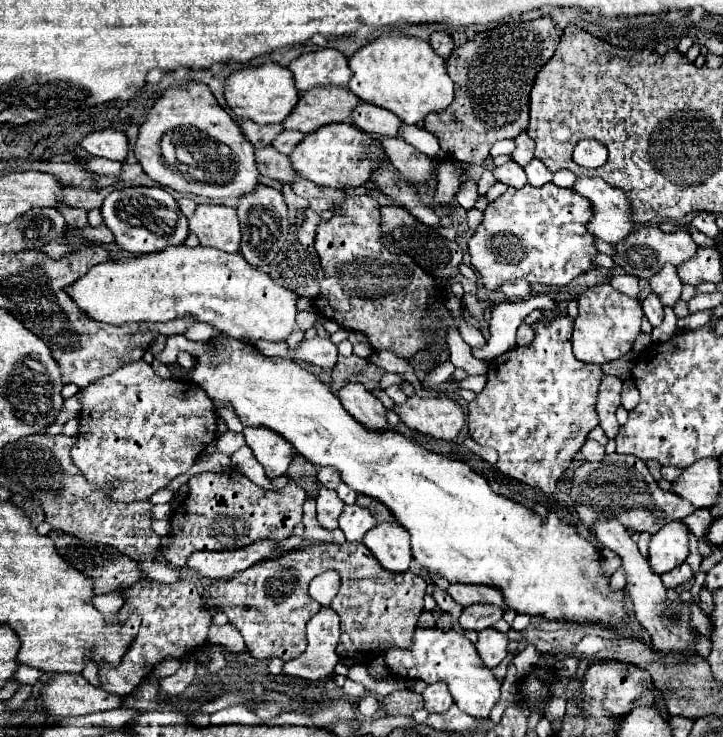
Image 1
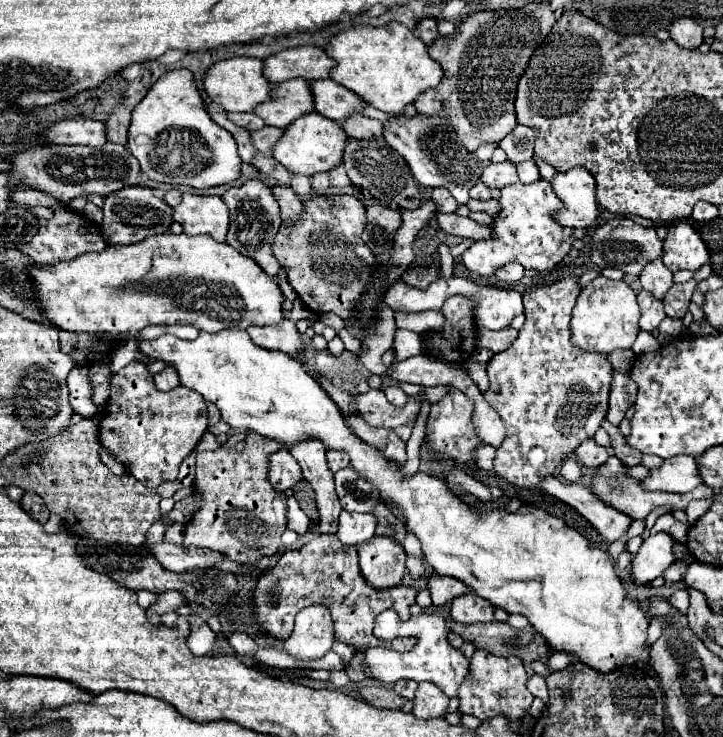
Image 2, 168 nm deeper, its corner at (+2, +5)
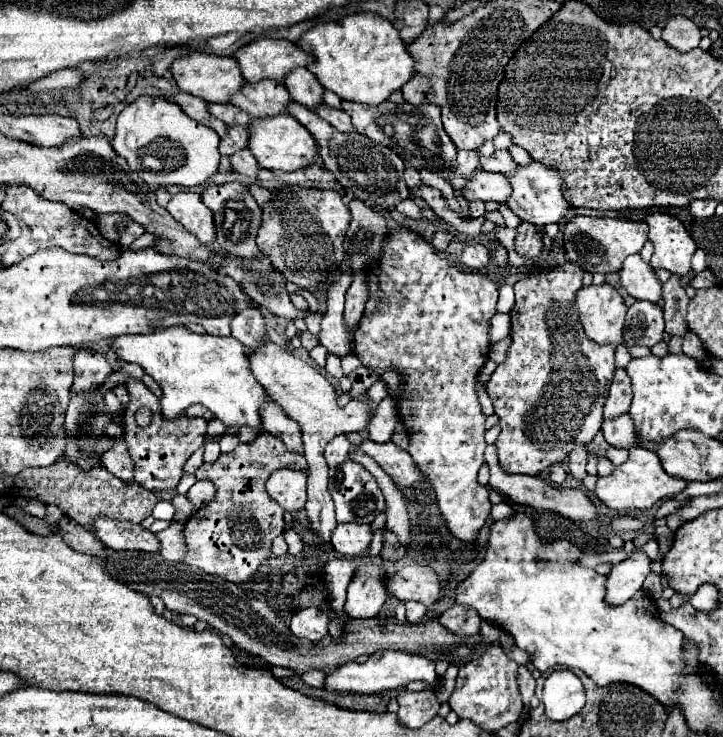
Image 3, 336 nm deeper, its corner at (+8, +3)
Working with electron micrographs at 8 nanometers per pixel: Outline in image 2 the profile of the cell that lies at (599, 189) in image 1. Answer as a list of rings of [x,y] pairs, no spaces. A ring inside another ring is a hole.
[[[575,167],[569,171],[559,171],[551,179],[551,187],[563,203],[563,207],[553,213],[559,225],[595,227],[599,221],[599,205],[595,199],[595,179],[587,169]]]

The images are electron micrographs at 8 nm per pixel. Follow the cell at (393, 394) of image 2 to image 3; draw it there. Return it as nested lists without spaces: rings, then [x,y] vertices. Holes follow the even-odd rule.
[[[385,397],[373,413],[373,421],[369,425],[369,439],[389,441],[393,435],[395,423],[397,423],[397,403],[395,399]]]

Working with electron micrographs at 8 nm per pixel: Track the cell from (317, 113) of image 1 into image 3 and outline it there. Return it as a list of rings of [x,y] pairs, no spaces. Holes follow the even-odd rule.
[[[259,81],[255,85],[247,83],[231,99],[231,103],[241,111],[249,113],[249,117],[253,119],[265,119],[289,113],[287,107],[291,103],[291,95],[285,85],[277,85],[277,81]]]

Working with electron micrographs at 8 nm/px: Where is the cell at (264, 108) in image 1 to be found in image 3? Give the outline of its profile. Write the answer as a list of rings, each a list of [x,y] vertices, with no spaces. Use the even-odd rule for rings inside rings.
[[[189,53],[173,61],[171,73],[179,85],[181,91],[191,93],[207,103],[229,103],[231,97],[243,89],[245,79],[239,71],[239,63],[235,57],[219,57],[219,55],[207,55],[207,53]]]

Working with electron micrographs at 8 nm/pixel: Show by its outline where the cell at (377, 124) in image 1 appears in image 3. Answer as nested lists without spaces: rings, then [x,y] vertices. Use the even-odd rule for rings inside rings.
[[[293,69],[285,79],[285,87],[291,93],[293,101],[301,103],[311,111],[315,111],[317,105],[323,105],[325,87],[307,69]]]

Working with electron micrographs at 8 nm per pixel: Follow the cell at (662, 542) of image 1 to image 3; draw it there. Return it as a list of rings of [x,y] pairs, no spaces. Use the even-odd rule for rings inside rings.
[[[643,551],[631,553],[625,561],[613,565],[607,575],[607,597],[609,605],[619,605],[629,601],[643,585],[645,577],[651,573],[651,559]]]

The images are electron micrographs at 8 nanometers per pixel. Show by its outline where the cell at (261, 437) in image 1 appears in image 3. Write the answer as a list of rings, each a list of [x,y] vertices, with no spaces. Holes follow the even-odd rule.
[[[277,469],[267,481],[267,493],[285,511],[303,509],[307,501],[305,487],[307,487],[307,475],[295,469]]]

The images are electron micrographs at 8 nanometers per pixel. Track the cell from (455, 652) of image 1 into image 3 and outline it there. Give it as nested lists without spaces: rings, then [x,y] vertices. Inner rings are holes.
[[[377,651],[373,653],[365,663],[349,661],[341,667],[337,667],[333,673],[327,673],[325,687],[331,691],[349,691],[349,693],[381,693],[389,689],[401,689],[409,681],[423,681],[429,685],[435,685],[439,679],[435,671],[435,661],[427,659],[419,653],[407,653],[407,651]]]

